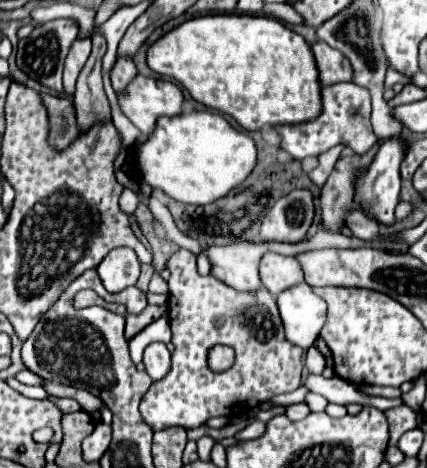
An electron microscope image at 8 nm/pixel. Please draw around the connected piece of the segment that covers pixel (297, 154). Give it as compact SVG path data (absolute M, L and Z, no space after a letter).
M336 83L332 87L322 87L322 101L324 101L324 113L320 117L300 125L276 127L276 131L282 135L282 149L288 151L294 159L322 155L334 145L346 145L354 153L362 155L376 143L378 137L372 133L372 123L370 123L372 103L368 89L356 83Z

